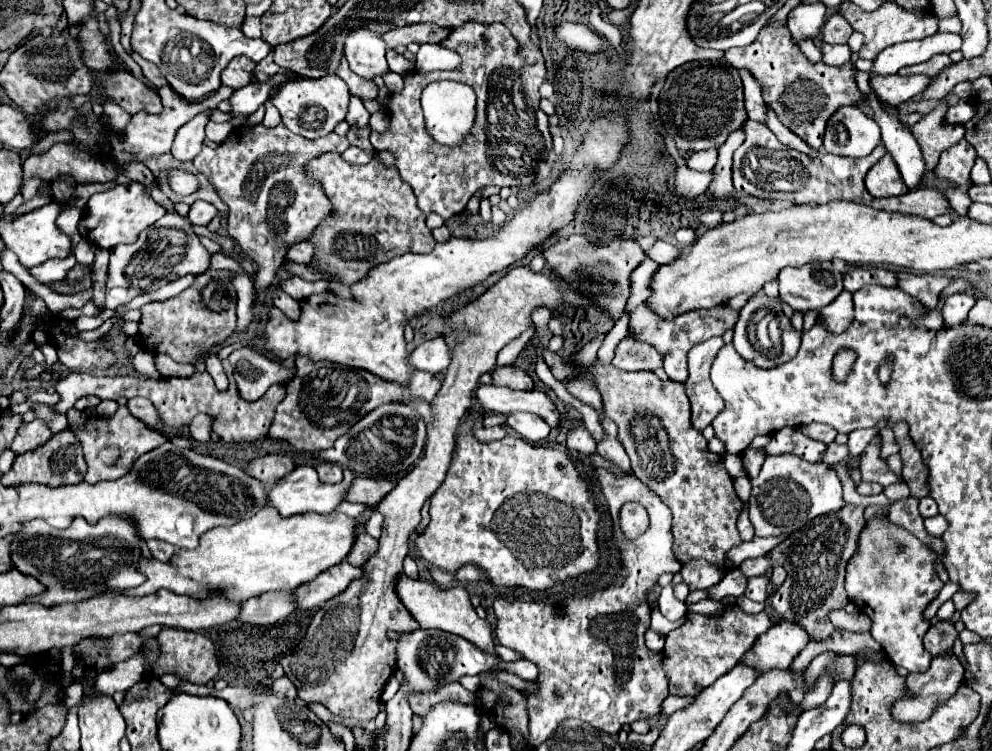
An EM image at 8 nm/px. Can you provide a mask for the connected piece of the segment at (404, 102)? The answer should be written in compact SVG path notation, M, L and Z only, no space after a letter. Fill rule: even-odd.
M464 24L459 28L454 28L448 40L443 40L442 44L446 48L456 50L462 58L462 67L453 71L437 72L410 72L403 76L404 89L398 94L392 94L388 100L388 116L390 116L390 126L386 132L372 132L370 142L374 150L388 150L396 156L396 166L400 170L400 176L412 186L418 208L428 216L432 212L440 214L444 220L448 220L454 214L460 214L470 196L482 188L482 186L498 186L498 188L516 188L516 186L526 186L534 182L538 164L546 160L546 148L552 146L552 138L548 132L548 116L540 110L540 84L546 80L546 68L544 68L544 58L538 48L532 44L520 44L510 30L504 24L492 24L492 26L482 26L482 24ZM488 32L488 40L482 38L482 34ZM441 79L452 79L454 81L472 85L476 92L476 120L472 126L472 132L468 138L464 138L462 146L442 146L428 136L424 128L424 116L422 108L418 106L420 92L431 82Z

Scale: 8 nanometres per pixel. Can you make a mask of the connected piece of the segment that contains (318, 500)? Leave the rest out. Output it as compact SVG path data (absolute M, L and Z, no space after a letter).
M298 466L286 478L282 478L270 486L270 490L268 490L270 506L274 506L282 516L294 516L294 514L304 514L304 512L334 514L338 504L342 504L346 500L346 492L352 486L352 480L354 480L352 470L344 468L344 480L340 484L324 484L318 480L318 474L312 466Z

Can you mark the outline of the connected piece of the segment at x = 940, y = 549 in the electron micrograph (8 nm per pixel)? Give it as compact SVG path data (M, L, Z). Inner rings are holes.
M906 498L906 500L900 500L896 504L890 506L888 510L888 520L904 530L908 530L910 534L914 534L920 542L928 544L932 550L939 556L944 553L944 543L942 538L934 538L926 532L924 528L924 518L920 516L918 512L918 500L916 498Z

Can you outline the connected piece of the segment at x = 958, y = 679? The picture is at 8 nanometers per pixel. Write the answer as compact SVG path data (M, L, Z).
M952 652L952 656L936 656L932 660L932 666L928 668L928 672L924 674L908 674L906 678L906 696L900 698L894 708L892 708L892 716L900 722L922 722L926 720L936 706L944 704L944 700L948 700L948 696L952 696L960 684L962 684L962 676L964 676L964 666L960 664L958 656Z

